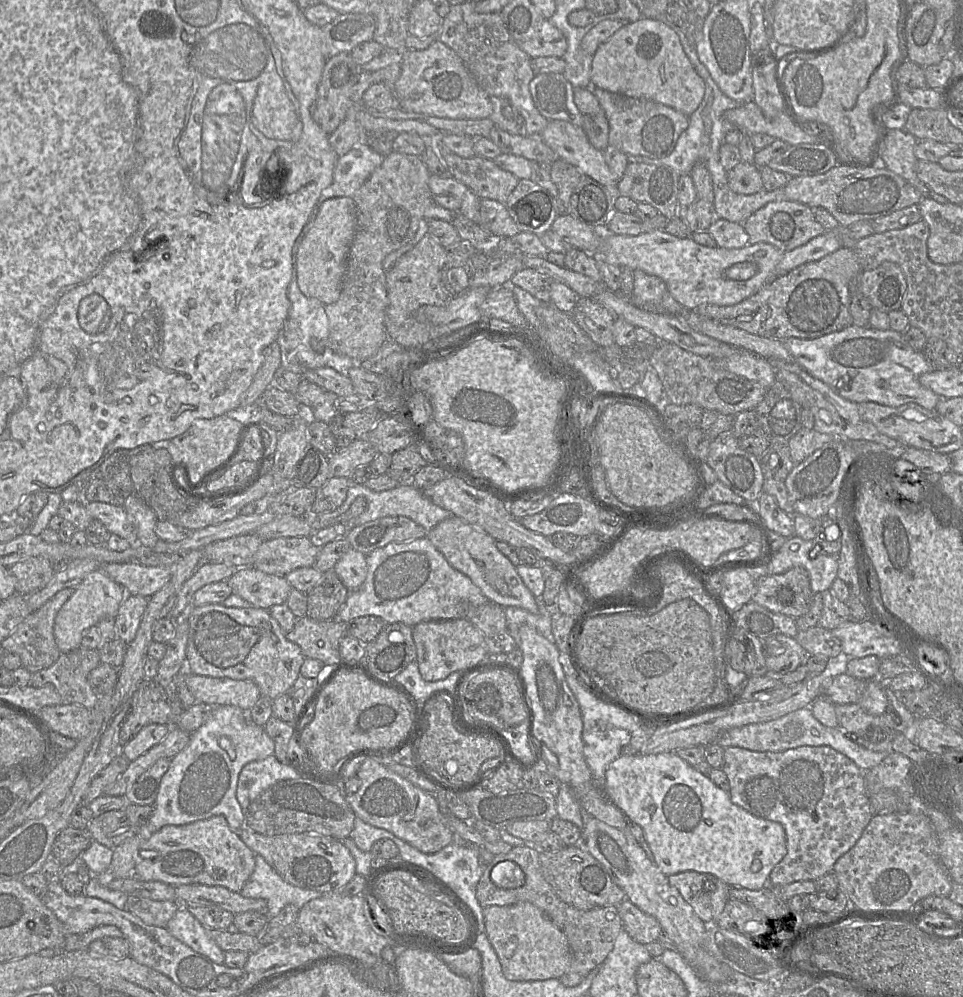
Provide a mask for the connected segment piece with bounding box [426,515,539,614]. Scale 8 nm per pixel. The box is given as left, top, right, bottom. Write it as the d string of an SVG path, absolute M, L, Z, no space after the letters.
M452 515L438 523L426 536L448 563L468 576L490 601L502 607L516 606L532 614L539 613L538 599L526 587L516 567L499 551L496 540L485 531Z

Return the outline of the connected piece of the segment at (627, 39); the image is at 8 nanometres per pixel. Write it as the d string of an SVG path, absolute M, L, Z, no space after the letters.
M641 17L639 20L632 23L625 23L624 26L617 30L609 39L599 45L595 54L593 55L590 79L591 87L600 88L612 93L632 98L654 101L673 108L674 110L684 114L687 117L690 117L692 113L699 107L705 93L705 83L703 79L698 75L689 58L687 57L677 33L663 22L646 17Z

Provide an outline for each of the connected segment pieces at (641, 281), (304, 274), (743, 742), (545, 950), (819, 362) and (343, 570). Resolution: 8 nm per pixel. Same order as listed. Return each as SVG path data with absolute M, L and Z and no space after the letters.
M634 270L633 284L630 300L644 310L656 310L656 306L667 291L666 283L657 276Z
M352 197L325 200L295 255L297 283L301 292L324 305L335 303L341 293L349 248L355 232L356 204Z
M810 707L796 710L769 722L731 728L720 733L717 742L713 744L723 748L739 747L755 752L783 752L801 746L829 746L853 761L863 772L874 768L889 755L888 752L875 752L860 746L840 727L829 728L822 725L814 718Z
M529 902L483 907L485 929L504 976L511 981L559 979L571 963L571 950L563 932Z
M854 324L846 327L841 331L832 332L826 334L824 336L814 338L814 339L801 339L801 338L787 338L783 341L784 346L790 352L791 356L793 357L794 361L805 369L811 376L817 378L818 380L822 381L826 385L829 386L835 393L840 395L841 397L855 402L855 403L862 403L862 402L876 402L881 405L889 406L889 407L899 407L901 405L907 403L915 403L927 410L935 410L937 403L940 400L940 396L935 394L932 390L922 386L919 382L919 377L923 374L930 373L934 371L933 366L931 363L926 359L925 355L920 351L915 351L906 341L904 334L901 332L896 332L894 330L878 330L874 329L870 326L867 327L859 327Z
M350 549L337 561L333 572L349 592L360 588L368 573L366 555L358 550Z

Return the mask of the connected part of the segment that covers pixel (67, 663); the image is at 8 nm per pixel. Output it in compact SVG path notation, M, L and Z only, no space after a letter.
M79 647L61 653L52 666L33 673L30 686L41 688L52 684L60 694L62 704L80 704L93 709L99 696L93 692L88 675L100 663L98 649Z

